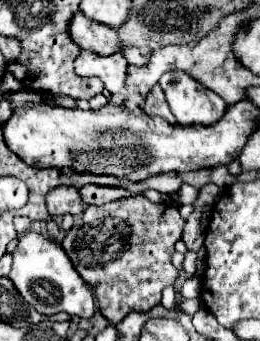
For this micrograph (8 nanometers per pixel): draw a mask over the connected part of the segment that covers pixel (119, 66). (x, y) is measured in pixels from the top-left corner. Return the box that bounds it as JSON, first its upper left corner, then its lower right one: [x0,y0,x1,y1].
[74,50,126,92]

